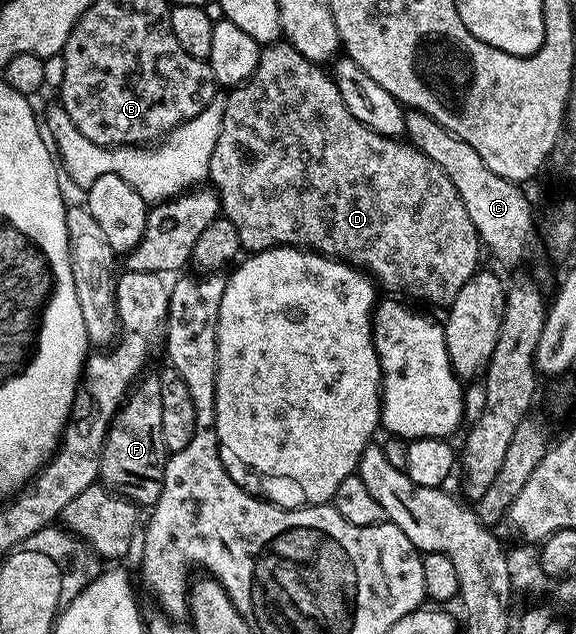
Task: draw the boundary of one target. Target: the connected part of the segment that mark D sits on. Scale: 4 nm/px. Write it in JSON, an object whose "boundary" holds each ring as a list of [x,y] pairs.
{"boundary":[[[280,41],[264,46],[259,52],[257,69],[244,83],[230,88],[226,96],[225,117],[221,125],[221,133],[217,137],[217,145],[213,149],[213,157],[209,161],[209,179],[213,184],[213,190],[219,194],[219,206],[222,214],[237,229],[240,248],[244,252],[254,253],[268,251],[271,247],[297,247],[310,249],[318,254],[326,255],[333,259],[341,259],[344,263],[350,263],[352,267],[362,269],[380,288],[388,287],[388,292],[404,291],[415,299],[424,299],[427,303],[450,304],[455,294],[475,275],[479,263],[479,251],[481,244],[479,234],[469,221],[469,212],[465,209],[465,201],[453,189],[453,181],[445,177],[445,169],[437,165],[425,153],[412,147],[410,142],[400,141],[390,135],[382,135],[357,121],[349,109],[345,109],[345,101],[341,101],[341,93],[337,89],[334,78],[327,75],[322,66],[301,57],[297,49],[293,49],[290,43]]]}

